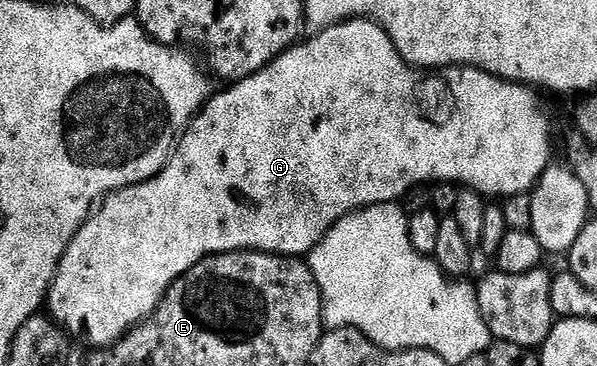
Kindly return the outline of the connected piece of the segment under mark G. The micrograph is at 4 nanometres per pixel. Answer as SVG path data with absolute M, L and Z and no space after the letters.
M346 20L344 24L320 29L307 40L294 44L289 51L282 56L276 56L266 68L253 76L226 87L229 88L226 92L221 92L218 96L216 93L182 132L173 157L158 176L152 176L142 184L133 184L106 196L100 207L85 221L67 246L47 297L48 315L70 337L78 336L79 339L94 344L92 347L97 350L116 344L136 324L143 323L156 312L159 302L178 278L208 256L218 256L224 252L273 252L276 256L305 258L344 216L350 216L361 208L370 208L372 204L400 201L418 186L440 182L464 186L486 198L508 198L520 196L536 188L537 181L545 169L550 167L549 155L553 152L553 136L549 133L549 116L545 113L544 102L536 96L538 93L530 85L501 80L481 68L454 66L424 72L402 58L389 35L375 20Z

